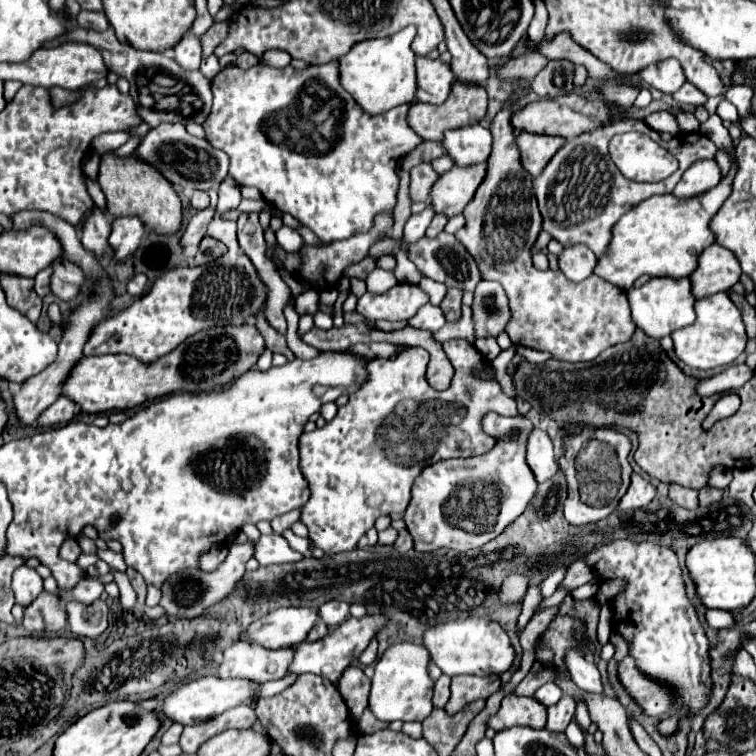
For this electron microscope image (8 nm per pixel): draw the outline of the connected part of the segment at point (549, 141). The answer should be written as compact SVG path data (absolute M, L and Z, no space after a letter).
M521 132L517 136L517 144L521 148L521 162L525 164L525 170L531 176L539 176L549 162L549 156L553 156L553 152L565 144L565 138Z

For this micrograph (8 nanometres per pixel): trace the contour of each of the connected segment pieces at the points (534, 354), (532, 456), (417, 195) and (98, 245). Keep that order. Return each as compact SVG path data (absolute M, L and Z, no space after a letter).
M519 346L517 354L521 354L527 362L533 362L533 364L543 364L545 360L549 360L547 352L537 352L537 350L531 350L531 348L525 348L525 346Z
M539 428L531 430L527 440L527 464L533 470L537 482L545 482L557 472L557 464L553 458L553 444L547 442L551 442L547 432Z
M419 164L411 170L411 200L413 202L429 202L431 186L439 180L439 174L431 164Z
M93 208L87 220L81 226L81 244L85 250L93 252L95 256L111 258L111 248L107 238L111 233L111 220L101 208Z

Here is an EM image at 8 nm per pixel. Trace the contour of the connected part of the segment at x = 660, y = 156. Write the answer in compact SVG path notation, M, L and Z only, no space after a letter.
M619 134L609 144L611 158L625 178L659 182L677 170L677 160L649 136Z

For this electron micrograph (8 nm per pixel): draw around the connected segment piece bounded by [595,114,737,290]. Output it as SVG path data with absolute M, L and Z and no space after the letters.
M717 114L709 116L707 122L701 124L699 132L707 136L715 146L731 156L731 170L729 174L711 190L705 192L705 196L693 196L693 198L677 198L673 194L657 194L641 204L637 208L631 208L619 222L617 228L613 228L613 244L609 246L609 252L605 258L597 262L595 274L603 280L629 290L633 282L643 276L689 276L697 268L697 258L701 252L715 242L715 234L709 228L711 218L717 214L717 210L723 206L723 202L731 194L731 184L737 174L737 160L735 160L735 144L723 126L721 118Z

